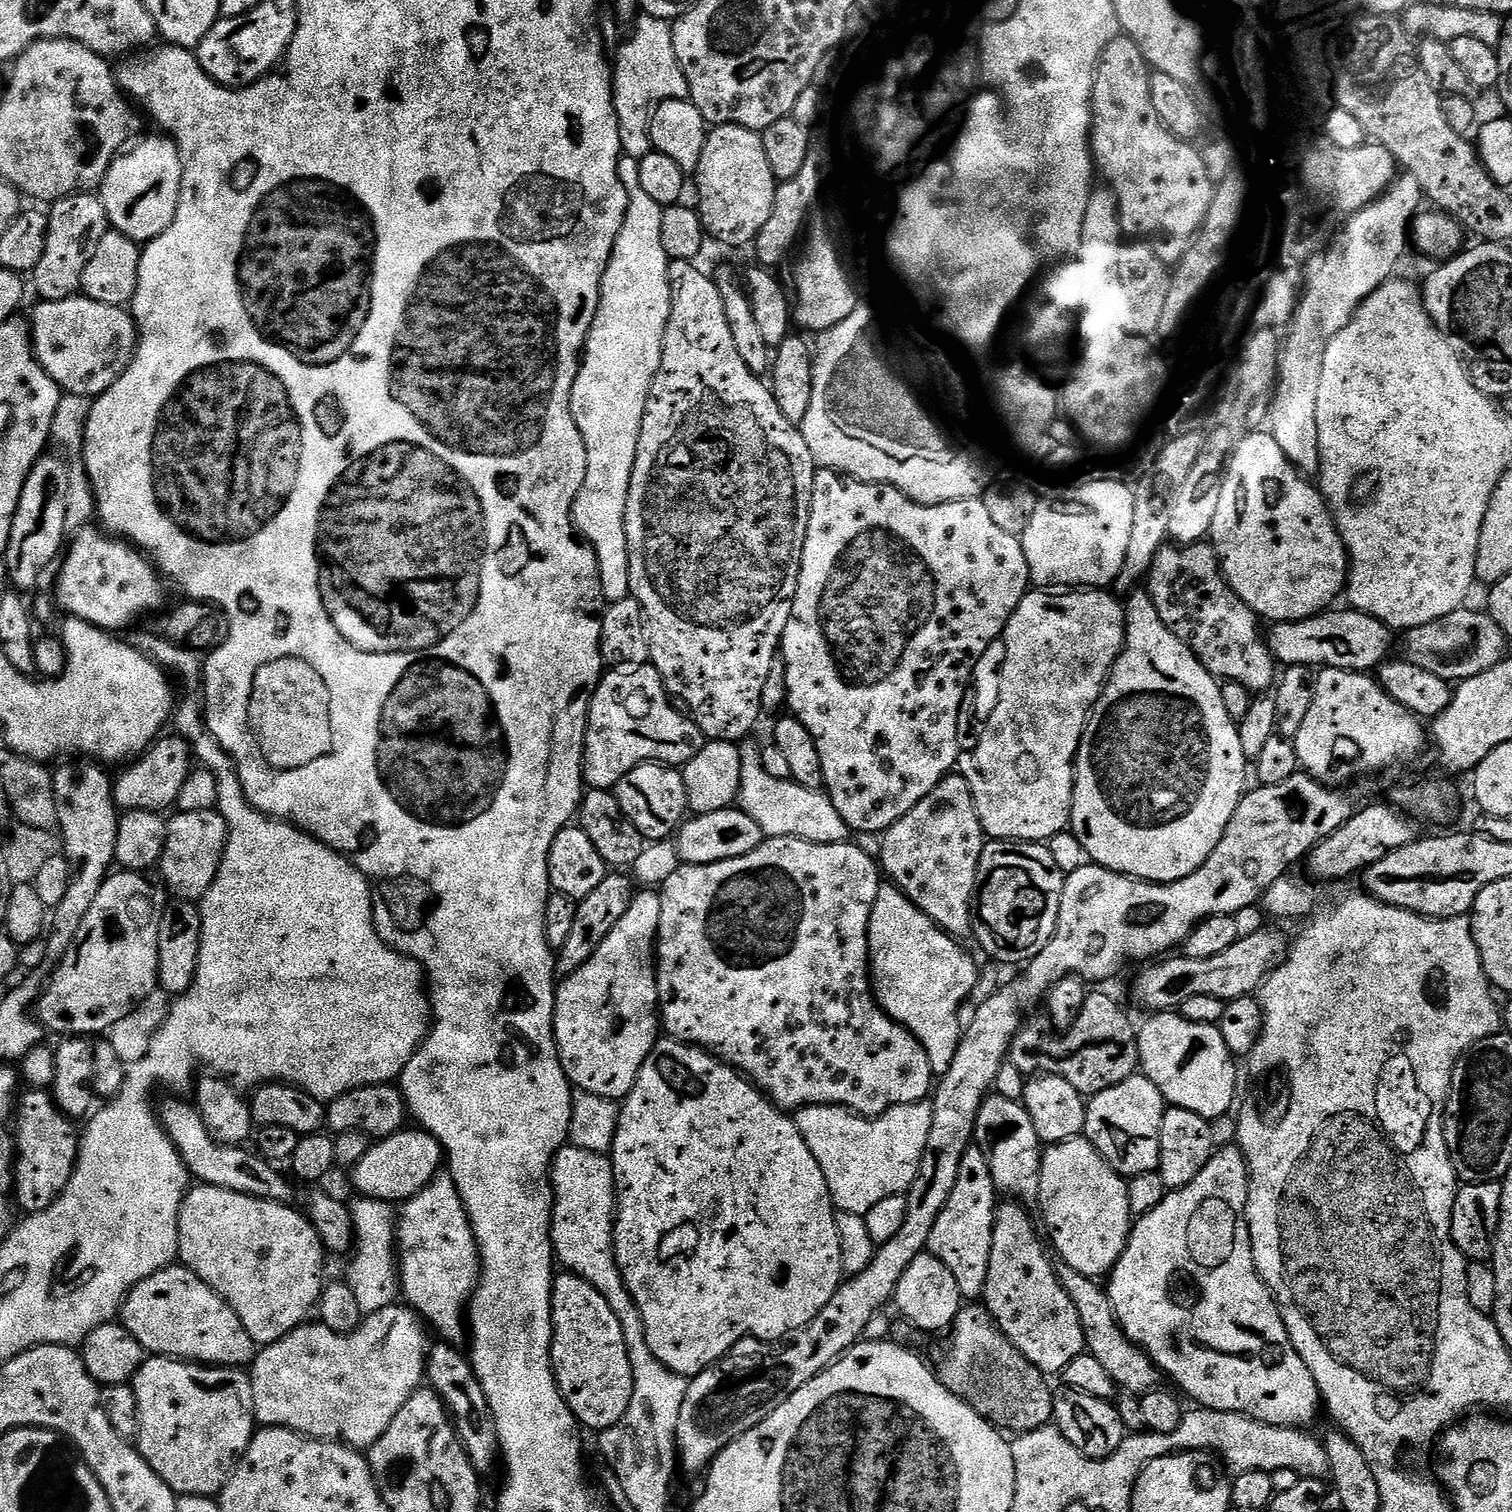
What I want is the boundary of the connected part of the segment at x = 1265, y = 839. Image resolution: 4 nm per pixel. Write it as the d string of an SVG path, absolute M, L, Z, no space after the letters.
M1297 774L1286 778L1286 782L1278 782L1277 784L1266 784L1256 786L1256 789L1245 791L1244 796L1240 799L1239 806L1234 810L1234 818L1230 818L1230 822L1226 826L1226 834L1222 834L1222 842L1218 842L1218 846L1214 846L1214 854L1210 854L1210 858L1206 858L1206 862L1198 870L1194 870L1194 874L1190 874L1181 880L1175 880L1172 884L1153 884L1146 880L1138 880L1134 876L1123 876L1120 872L1111 872L1108 868L1103 868L1097 864L1089 863L1082 866L1082 870L1074 870L1067 873L1064 877L1064 889L1062 890L1062 906L1058 910L1058 926L1054 938L1050 938L1050 942L1034 957L1023 965L1021 974L1017 980L1009 982L1005 988L997 990L993 996L988 996L976 1008L976 1013L972 1016L972 1021L963 1025L960 1033L960 1045L954 1054L954 1062L950 1062L950 1070L946 1070L946 1074L939 1077L938 1083L934 1088L934 1095L931 1097L932 1105L932 1121L930 1122L930 1138L926 1138L926 1150L924 1157L920 1163L920 1169L916 1175L916 1181L912 1183L912 1187L908 1189L906 1195L908 1197L908 1209L906 1210L906 1222L902 1226L902 1230L898 1230L898 1234L885 1244L877 1247L876 1253L870 1266L857 1276L845 1279L840 1285L840 1289L834 1294L834 1298L830 1298L830 1302L826 1302L826 1306L819 1312L805 1328L801 1328L791 1338L780 1342L765 1342L762 1340L739 1340L728 1353L727 1357L718 1364L706 1369L705 1372L700 1372L696 1376L691 1377L688 1381L688 1389L686 1390L686 1402L682 1402L682 1415L678 1418L678 1430L676 1431L676 1450L678 1453L678 1464L681 1469L684 1468L688 1472L707 1473L712 1466L712 1461L720 1452L726 1450L728 1446L734 1443L738 1438L742 1438L742 1434L746 1434L750 1430L754 1430L754 1426L758 1426L762 1422L766 1422L766 1418L770 1418L770 1414L774 1414L774 1410L778 1410L778 1406L782 1406L782 1402L786 1402L790 1398L790 1394L794 1394L798 1390L802 1390L802 1386L806 1386L806 1382L810 1382L814 1378L818 1378L818 1374L822 1374L832 1364L837 1364L844 1357L845 1352L849 1352L854 1345L861 1343L864 1340L864 1331L866 1326L870 1326L870 1320L875 1316L881 1315L884 1303L891 1301L896 1294L898 1282L902 1282L902 1274L906 1274L906 1270L910 1266L910 1262L914 1262L914 1258L918 1258L928 1247L928 1239L930 1238L930 1230L934 1230L934 1222L938 1222L938 1214L942 1214L942 1210L946 1210L946 1202L950 1202L950 1194L954 1194L954 1182L958 1182L958 1170L962 1167L962 1158L966 1154L968 1148L973 1147L976 1138L976 1123L978 1122L978 1112L985 1098L993 1091L996 1079L998 1078L998 1070L1002 1070L1002 1066L1009 1059L1012 1051L1012 1040L1020 1033L1022 1027L1022 1019L1031 1010L1035 1004L1043 1005L1049 992L1052 991L1053 984L1057 984L1059 980L1067 980L1069 978L1079 978L1085 982L1091 980L1108 980L1123 964L1128 964L1131 960L1144 960L1143 962L1151 961L1153 958L1163 957L1165 954L1171 953L1173 950L1179 949L1184 943L1184 939L1202 923L1203 920L1210 919L1211 916L1235 916L1236 913L1244 910L1252 905L1259 905L1264 899L1264 893L1270 890L1270 886L1274 886L1274 882L1285 879L1287 870L1291 864L1296 864L1305 859L1312 849L1319 846L1330 834L1334 834L1341 826L1345 824L1353 815L1354 807L1343 796L1343 791L1337 790L1335 787L1322 784L1319 780L1313 780L1307 774Z

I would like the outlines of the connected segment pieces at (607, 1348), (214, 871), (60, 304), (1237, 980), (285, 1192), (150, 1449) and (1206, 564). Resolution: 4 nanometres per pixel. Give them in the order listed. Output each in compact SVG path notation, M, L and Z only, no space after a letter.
M567 1270L561 1271L552 1281L552 1369L562 1398L566 1398L570 1410L585 1429L609 1428L626 1414L634 1394L634 1374L630 1374L630 1354L626 1354L622 1326L618 1326L610 1302L606 1302L590 1282Z
M215 808L193 812L177 811L175 815L168 820L166 846L162 850L158 872L161 872L159 875L165 889L175 899L199 902L204 899L206 890L210 890L218 874L218 866L222 862L228 841L228 827L222 814Z
M77 294L65 300L40 300L37 308L30 315L32 326L32 348L36 352L38 362L54 378L61 393L69 396L101 396L128 368L132 355L136 352L138 333L136 321L127 307L106 306L102 302L94 302L88 296Z
M1265 926L1249 937L1242 937L1230 950L1222 950L1222 954L1214 954L1214 958L1190 958L1183 954L1152 962L1136 980L1132 992L1136 1000L1149 1013L1175 1012L1180 1009L1182 1002L1206 994L1209 998L1222 1001L1237 1000L1243 996L1259 993L1260 985L1267 980L1268 975L1278 970L1288 961L1290 936L1279 932L1276 928Z
M184 1098L172 1099L176 1100L168 1100L164 1105L159 1105L160 1123L164 1125L165 1132L175 1142L176 1149L179 1150L180 1157L184 1159L184 1165L187 1166L189 1173L199 1183L234 1190L238 1194L246 1194L254 1198L273 1200L279 1204L291 1205L293 1203L292 1199L296 1196L295 1190L292 1189L293 1181L287 1175L284 1177L277 1165L268 1163L263 1156L247 1147L235 1148L214 1142L214 1138L206 1134L206 1126L202 1122L195 1103L188 1101L187 1104L186 1101L180 1100Z
M152 1356L145 1359L130 1383L138 1398L138 1447L144 1461L177 1496L219 1494L258 1428L251 1375L244 1368L217 1368Z
M1211 543L1165 546L1154 558L1146 590L1154 606L1158 606L1162 622L1190 646L1211 676L1238 682L1253 694L1267 693L1264 691L1277 683L1278 661L1268 649L1265 633L1260 633L1261 617L1234 594L1220 566L1220 555Z

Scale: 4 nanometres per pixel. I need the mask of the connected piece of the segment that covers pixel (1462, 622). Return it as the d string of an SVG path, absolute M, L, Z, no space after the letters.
M1468 606L1443 613L1438 622L1407 629L1403 636L1405 636L1403 657L1412 665L1429 670L1451 684L1460 683L1475 674L1492 669L1507 655L1508 637L1501 627L1487 611L1470 610Z

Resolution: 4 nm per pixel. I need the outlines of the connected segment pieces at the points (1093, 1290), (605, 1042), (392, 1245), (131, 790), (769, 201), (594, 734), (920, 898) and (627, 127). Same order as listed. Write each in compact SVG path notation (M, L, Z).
M1064 1260L1055 1261L1056 1277L1062 1282L1066 1294L1074 1302L1074 1308L1078 1310L1078 1318L1084 1327L1084 1342L1087 1351L1098 1358L1098 1363L1104 1367L1114 1378L1117 1389L1128 1394L1143 1394L1151 1392L1154 1388L1161 1387L1162 1373L1156 1367L1156 1363L1148 1357L1144 1349L1139 1348L1129 1336L1120 1329L1120 1323L1116 1317L1114 1306L1110 1302L1107 1291L1100 1288L1095 1279L1086 1274L1078 1274L1074 1266L1070 1266Z
M637 891L630 910L606 934L606 942L594 950L590 962L559 981L554 1014L556 1049L573 1089L623 1101L634 1090L646 1058L661 1039L656 985L658 918L662 918L659 891Z
M360 1196L351 1201L353 1216L353 1234L355 1236L352 1269L346 1275L346 1283L357 1295L359 1310L363 1315L377 1313L399 1301L402 1294L398 1273L398 1249L396 1246L397 1213L392 1212L393 1205L386 1200L371 1200Z
M179 734L168 735L161 735L143 756L131 761L123 769L125 772L120 777L118 775L115 777L112 799L121 813L134 810L163 813L164 808L171 809L178 794L182 794L182 786L186 786L186 778L194 770L193 748Z
M737 124L715 125L704 143L694 179L705 233L728 248L749 247L769 217L778 187L770 162L766 162L760 133Z
M652 663L605 671L600 677L600 685L592 695L592 701L588 707L588 725L584 735L585 785L589 789L615 789L618 781L626 774L630 774L630 770L634 770L634 766L639 764L655 762L669 766L683 766L690 762L690 758L694 758L694 754L698 754L698 750L704 748L705 743L706 737L703 730L696 725L695 720L685 715L673 703L658 670Z
M950 774L926 798L922 798L922 802L918 802L918 806L914 806L910 814L894 822L894 826L890 826L883 833L878 864L883 875L908 895L910 902L914 902L914 906L918 906L922 914L930 917L948 935L964 938L964 935L969 935L974 919L976 879L985 843L984 828L980 825L966 778L959 774Z
M643 14L635 17L636 25L628 41L620 48L612 70L612 101L618 114L618 138L623 155L641 160L653 151L650 138L650 118L657 104L667 100L687 100L688 83L682 66L678 66L678 54L674 54L672 24L662 18Z

